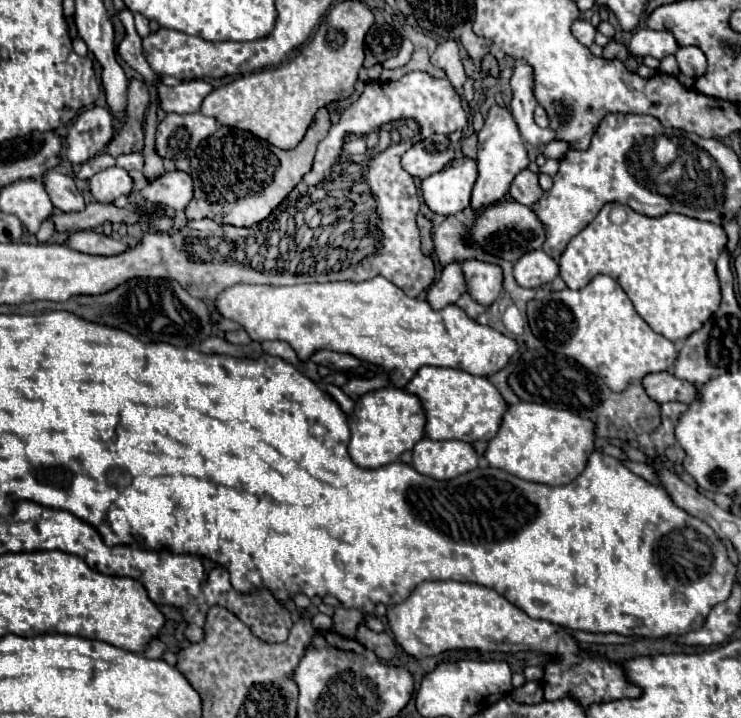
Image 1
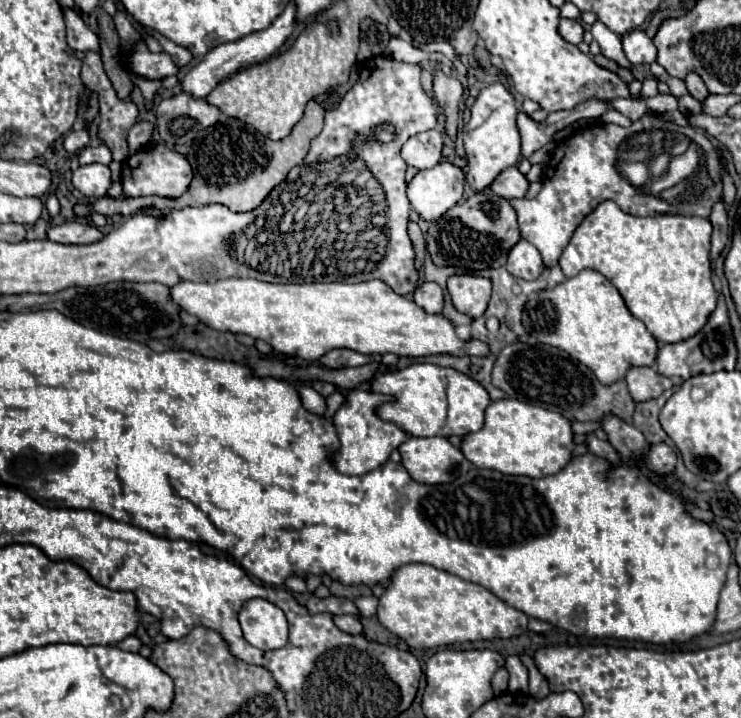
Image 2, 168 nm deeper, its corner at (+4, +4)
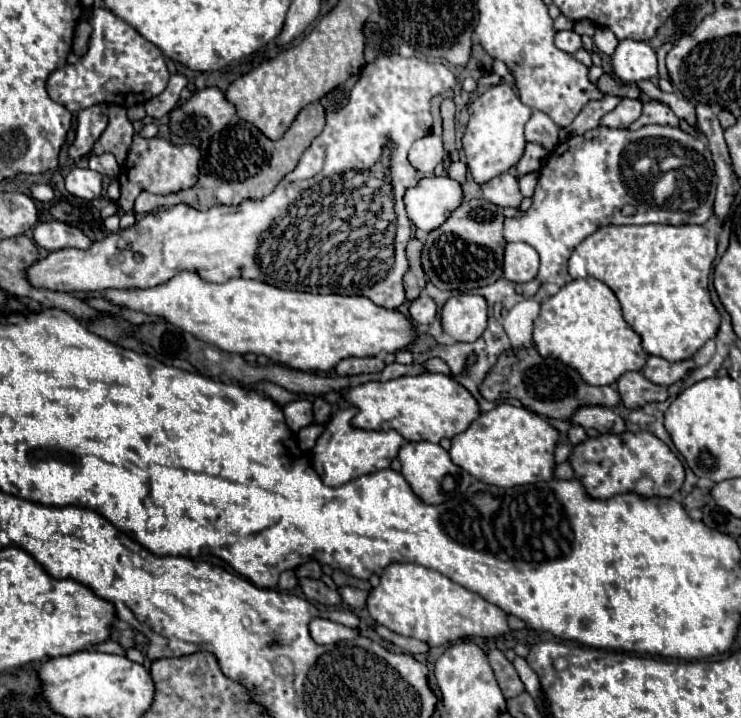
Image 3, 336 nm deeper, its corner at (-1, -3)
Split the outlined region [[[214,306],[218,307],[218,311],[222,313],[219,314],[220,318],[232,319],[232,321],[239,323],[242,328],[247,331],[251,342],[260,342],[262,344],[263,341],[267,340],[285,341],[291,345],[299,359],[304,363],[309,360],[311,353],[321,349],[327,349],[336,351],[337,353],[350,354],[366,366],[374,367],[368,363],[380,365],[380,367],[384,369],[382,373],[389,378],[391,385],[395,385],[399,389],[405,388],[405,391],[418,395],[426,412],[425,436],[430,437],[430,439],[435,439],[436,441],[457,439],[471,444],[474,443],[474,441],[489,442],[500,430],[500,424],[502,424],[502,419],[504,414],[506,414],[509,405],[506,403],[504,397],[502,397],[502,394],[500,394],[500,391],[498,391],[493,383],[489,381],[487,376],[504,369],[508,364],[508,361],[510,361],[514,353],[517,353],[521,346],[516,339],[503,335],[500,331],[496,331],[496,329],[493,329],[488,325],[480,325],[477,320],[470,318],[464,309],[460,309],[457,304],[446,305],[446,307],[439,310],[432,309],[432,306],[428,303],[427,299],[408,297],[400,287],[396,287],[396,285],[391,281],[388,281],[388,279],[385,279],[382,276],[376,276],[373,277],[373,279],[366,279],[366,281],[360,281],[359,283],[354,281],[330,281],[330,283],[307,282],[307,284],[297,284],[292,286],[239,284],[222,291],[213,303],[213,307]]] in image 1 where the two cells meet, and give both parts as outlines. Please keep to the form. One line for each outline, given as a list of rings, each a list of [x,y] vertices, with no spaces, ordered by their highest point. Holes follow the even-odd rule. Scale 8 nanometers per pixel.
[[[382,276],[373,277],[373,279],[366,279],[366,281],[354,282],[354,281],[330,281],[329,282],[314,282],[300,285],[292,285],[292,286],[272,286],[266,284],[239,284],[230,287],[229,289],[225,289],[222,291],[220,295],[216,298],[213,303],[213,307],[218,307],[218,311],[220,311],[219,317],[232,319],[232,321],[236,321],[239,323],[244,330],[247,331],[250,336],[251,342],[260,342],[262,344],[263,341],[267,340],[281,340],[290,344],[292,349],[296,352],[299,359],[304,363],[309,360],[311,353],[319,351],[321,349],[327,349],[330,351],[336,351],[337,353],[345,353],[350,354],[362,364],[366,366],[372,366],[368,363],[374,363],[374,365],[380,365],[384,371],[384,375],[389,378],[391,381],[391,385],[395,385],[399,389],[406,388],[406,385],[410,383],[410,380],[415,377],[418,370],[425,366],[433,366],[433,367],[445,367],[451,369],[461,369],[462,371],[466,371],[466,373],[470,373],[474,376],[478,377],[487,377],[496,372],[500,372],[501,369],[504,369],[510,361],[511,357],[516,354],[520,344],[516,339],[512,339],[510,336],[503,335],[500,331],[496,331],[492,327],[488,325],[480,325],[477,320],[472,319],[467,315],[464,309],[460,309],[457,304],[450,304],[443,307],[443,309],[432,309],[430,303],[428,303],[427,299],[419,299],[418,297],[408,297],[400,287],[396,287],[394,283],[388,281]]]
[[[422,367],[406,385],[405,391],[418,395],[422,401],[426,412],[425,436],[436,441],[489,442],[500,430],[509,406],[487,377],[474,376],[461,369]]]

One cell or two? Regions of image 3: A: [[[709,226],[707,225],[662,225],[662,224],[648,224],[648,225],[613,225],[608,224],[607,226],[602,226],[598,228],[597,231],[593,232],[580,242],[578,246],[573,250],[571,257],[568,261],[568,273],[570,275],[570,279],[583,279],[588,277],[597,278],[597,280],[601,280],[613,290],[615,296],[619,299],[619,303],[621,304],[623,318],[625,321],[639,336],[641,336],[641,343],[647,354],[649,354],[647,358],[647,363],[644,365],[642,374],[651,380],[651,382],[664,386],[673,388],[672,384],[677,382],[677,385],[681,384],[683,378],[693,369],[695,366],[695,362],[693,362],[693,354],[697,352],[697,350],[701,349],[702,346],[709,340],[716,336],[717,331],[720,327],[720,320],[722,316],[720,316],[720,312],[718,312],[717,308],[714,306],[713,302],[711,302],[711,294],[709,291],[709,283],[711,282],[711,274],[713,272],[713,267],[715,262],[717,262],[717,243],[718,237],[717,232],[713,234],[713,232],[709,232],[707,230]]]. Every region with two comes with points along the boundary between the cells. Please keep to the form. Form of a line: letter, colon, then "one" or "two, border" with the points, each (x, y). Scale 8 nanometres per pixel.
A: two, border (649, 355), (659, 355), (670, 361), (691, 357)

